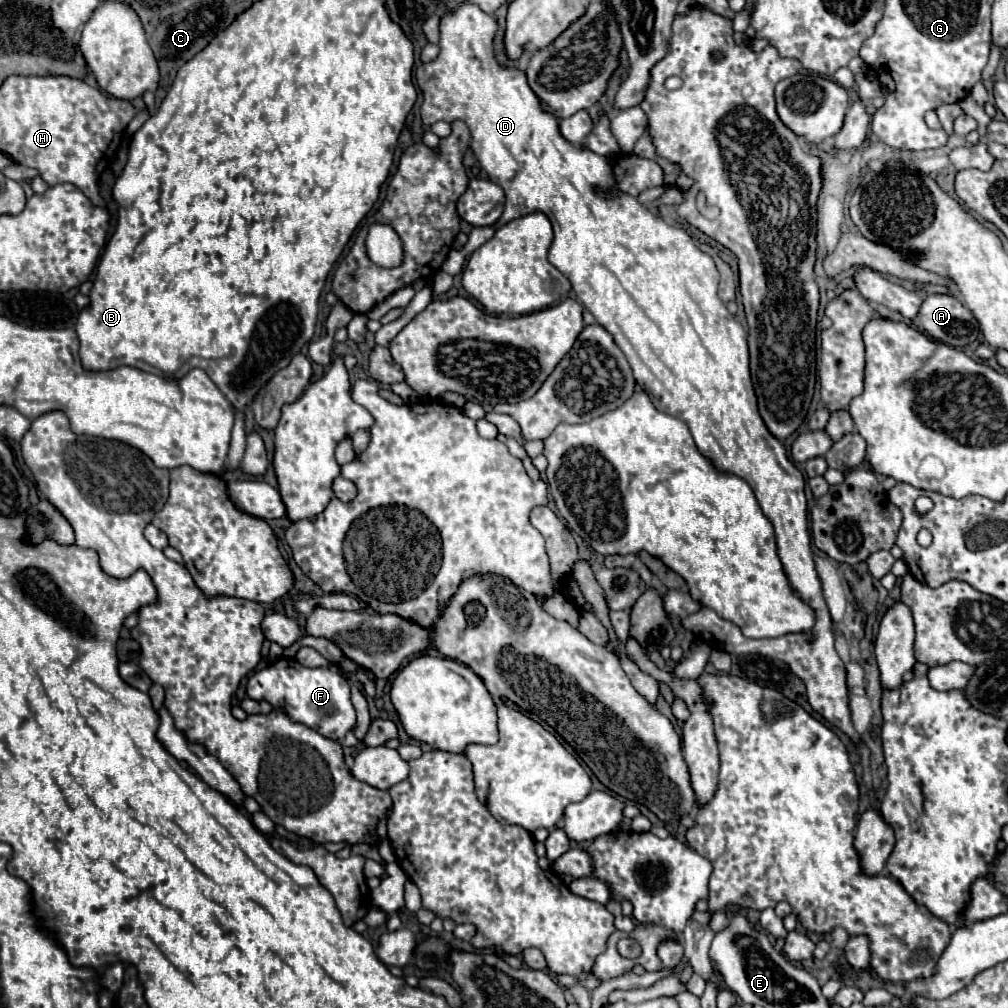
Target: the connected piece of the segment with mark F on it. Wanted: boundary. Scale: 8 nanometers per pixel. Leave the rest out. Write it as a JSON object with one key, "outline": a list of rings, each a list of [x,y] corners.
{"outline":[[[279,658],[271,666],[253,672],[247,680],[247,696],[257,702],[265,700],[273,708],[289,712],[295,722],[301,722],[333,740],[343,740],[355,726],[355,708],[351,704],[347,680],[329,668],[305,668],[295,658]]]}

